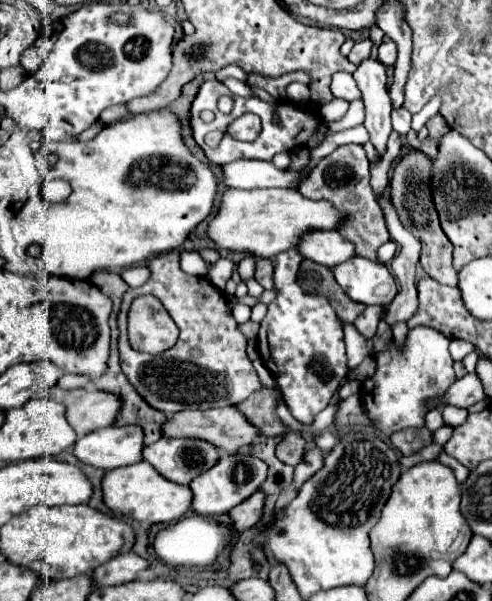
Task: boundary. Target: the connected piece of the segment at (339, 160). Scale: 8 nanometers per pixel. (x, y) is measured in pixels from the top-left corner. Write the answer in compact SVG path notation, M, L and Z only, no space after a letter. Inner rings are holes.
M343 145L319 161L299 191L307 199L327 199L339 209L345 209L345 213L349 213L349 225L339 229L341 235L353 241L357 255L377 261L377 249L389 241L389 231L385 229L385 219L381 217L381 207L375 201L369 179L369 161L363 145Z

